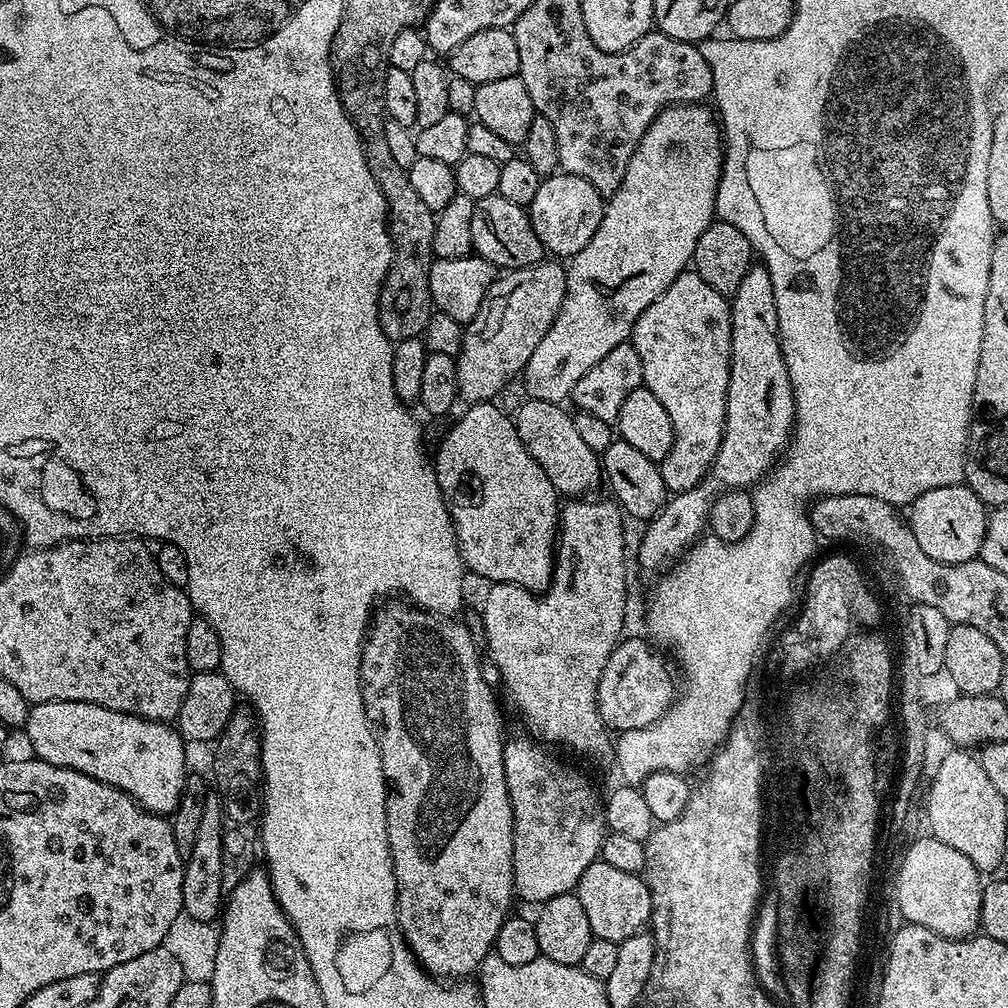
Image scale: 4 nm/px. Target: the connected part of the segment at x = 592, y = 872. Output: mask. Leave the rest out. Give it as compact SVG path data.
M598 858L586 866L574 894L578 902L582 902L582 910L586 910L586 919L590 921L595 939L619 942L649 927L648 919L654 911L652 895L646 881L637 874L626 874L626 870L618 870Z

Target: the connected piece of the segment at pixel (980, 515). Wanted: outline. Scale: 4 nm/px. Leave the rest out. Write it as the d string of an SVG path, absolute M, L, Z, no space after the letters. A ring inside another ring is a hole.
M967 483L926 490L926 494L919 496L910 506L910 512L910 527L914 538L918 538L922 554L934 558L934 562L957 564L979 557L990 512Z

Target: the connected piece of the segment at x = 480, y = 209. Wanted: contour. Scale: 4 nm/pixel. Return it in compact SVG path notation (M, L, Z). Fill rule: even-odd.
M498 194L476 201L474 219L470 222L470 238L473 253L490 262L497 270L529 268L541 263L546 256L538 234L534 234L527 211L514 206L514 202L506 202L506 198Z

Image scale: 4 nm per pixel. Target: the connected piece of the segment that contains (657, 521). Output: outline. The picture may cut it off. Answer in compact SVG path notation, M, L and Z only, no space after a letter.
M753 263L748 269L746 278L742 278L741 285L730 298L730 307L732 309L732 361L722 446L718 446L712 471L705 476L704 481L688 492L675 493L665 504L664 509L654 519L647 521L645 528L648 529L640 540L640 564L648 572L663 574L673 567L684 553L705 535L708 512L712 509L712 501L720 495L721 491L734 488L748 490L759 484L781 459L782 453L787 449L794 435L796 403L793 400L790 374L786 370L780 345L778 306L774 302L774 282L770 282L770 274L763 263Z

